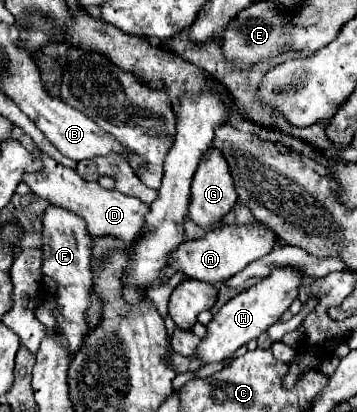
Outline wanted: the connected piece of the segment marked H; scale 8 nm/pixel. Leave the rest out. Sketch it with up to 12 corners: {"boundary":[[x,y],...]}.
{"boundary":[[276,268],[228,300],[194,358],[234,356],[290,308],[300,272]]}

